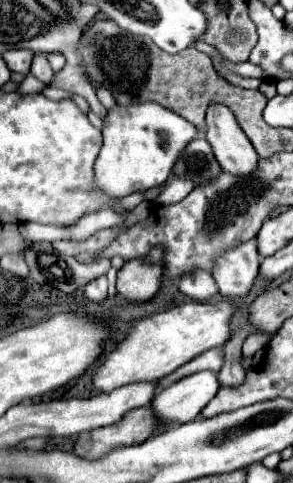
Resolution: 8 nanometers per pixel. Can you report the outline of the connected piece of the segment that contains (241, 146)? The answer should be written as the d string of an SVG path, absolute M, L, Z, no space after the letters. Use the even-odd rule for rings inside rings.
M210 105L206 125L206 139L212 145L222 171L236 177L252 175L260 157L244 131L238 129L232 111L226 105Z

